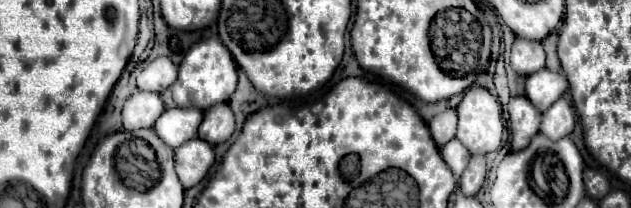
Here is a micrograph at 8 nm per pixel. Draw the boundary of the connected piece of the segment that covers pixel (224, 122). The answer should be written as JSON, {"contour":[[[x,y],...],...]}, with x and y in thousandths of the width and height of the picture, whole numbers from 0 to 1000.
{"contour":[[[344,500],[325,529],[325,567],[315,606],[315,663],[344,702],[366,663],[372,635],[372,558],[360,500]]]}

